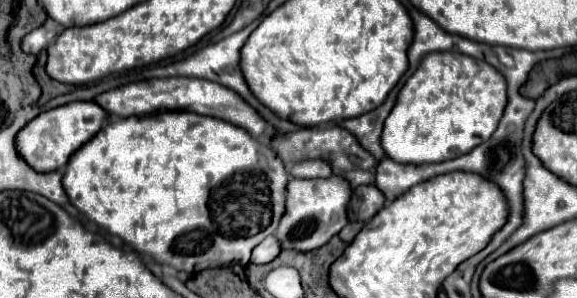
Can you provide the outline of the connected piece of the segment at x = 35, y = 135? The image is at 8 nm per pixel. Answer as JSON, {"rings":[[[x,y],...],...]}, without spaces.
{"rings":[[[75,101],[75,103],[55,107],[51,111],[41,113],[39,117],[29,121],[19,131],[19,135],[17,135],[17,151],[35,171],[47,173],[47,171],[63,169],[67,165],[69,157],[81,145],[85,145],[89,139],[93,139],[97,135],[97,131],[105,123],[105,117],[109,117],[109,115],[95,101]]]}

